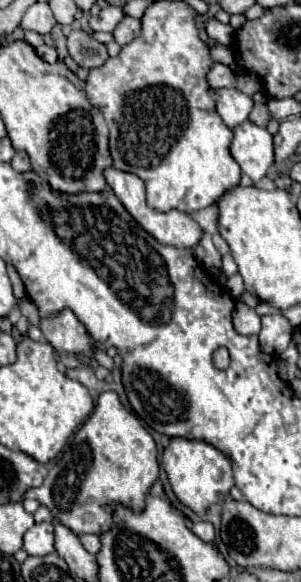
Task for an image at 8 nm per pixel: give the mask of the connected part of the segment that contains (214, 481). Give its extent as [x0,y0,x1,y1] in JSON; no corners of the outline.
[161,437,233,515]

